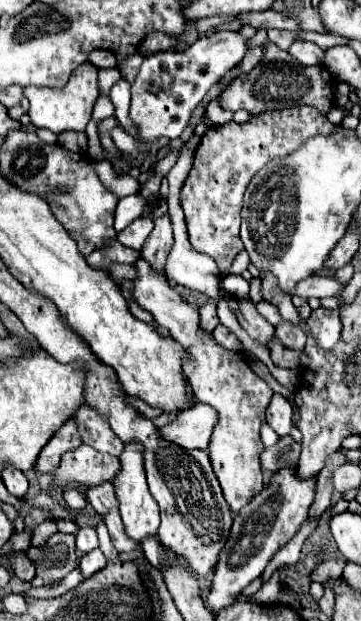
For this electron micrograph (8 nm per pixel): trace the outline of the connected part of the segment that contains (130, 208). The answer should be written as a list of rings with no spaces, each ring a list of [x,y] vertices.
[[[139,194],[123,197],[119,200],[114,213],[114,229],[121,232],[127,225],[142,215],[146,202]]]

